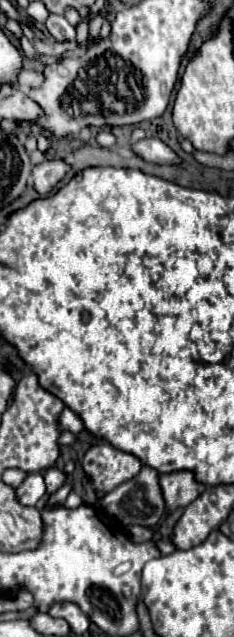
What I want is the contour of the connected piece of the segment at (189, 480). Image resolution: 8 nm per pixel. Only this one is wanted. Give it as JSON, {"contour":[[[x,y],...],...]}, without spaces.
{"contour":[[[175,471],[159,477],[163,497],[167,503],[167,511],[175,511],[179,507],[187,507],[193,499],[197,499],[203,493],[203,485],[199,485],[191,471]]]}

